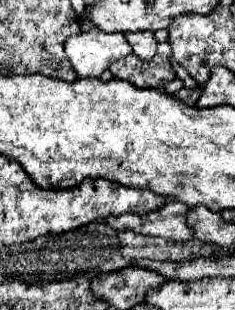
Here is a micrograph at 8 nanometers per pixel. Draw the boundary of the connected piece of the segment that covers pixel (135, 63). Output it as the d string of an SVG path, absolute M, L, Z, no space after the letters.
M158 43L158 51L150 61L142 61L136 55L128 55L110 63L110 73L116 79L126 79L136 87L160 89L166 81L176 79L176 73L170 65L170 45Z

